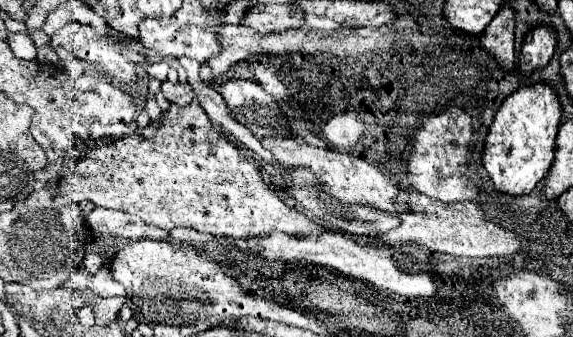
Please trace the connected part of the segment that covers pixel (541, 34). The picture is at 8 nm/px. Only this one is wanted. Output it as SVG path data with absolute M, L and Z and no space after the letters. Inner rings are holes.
M539 25L531 29L523 39L523 49L519 57L521 73L531 73L533 69L545 67L555 51L557 31L549 25Z

